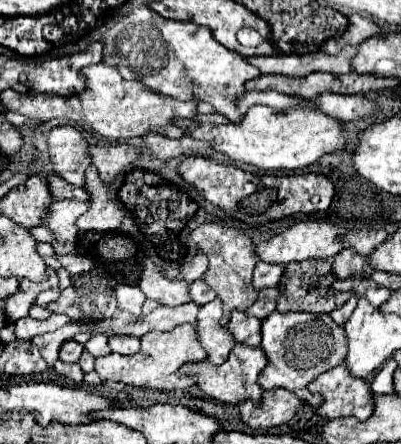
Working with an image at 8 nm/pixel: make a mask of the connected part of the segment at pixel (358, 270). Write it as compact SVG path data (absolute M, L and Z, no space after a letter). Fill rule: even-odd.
M342 249L332 263L332 271L336 277L370 277L372 265L368 265L368 257L356 253L354 249Z

